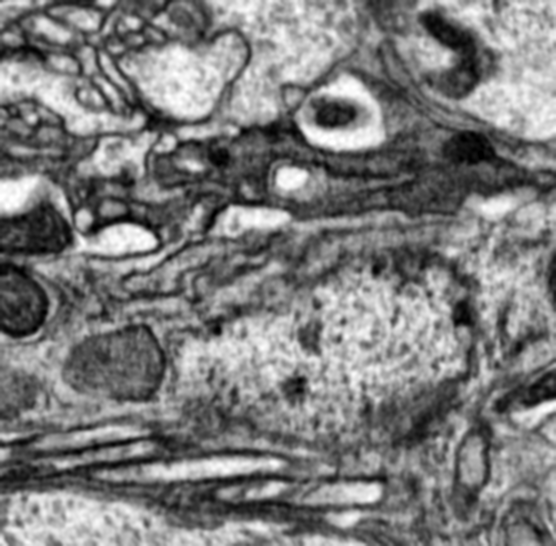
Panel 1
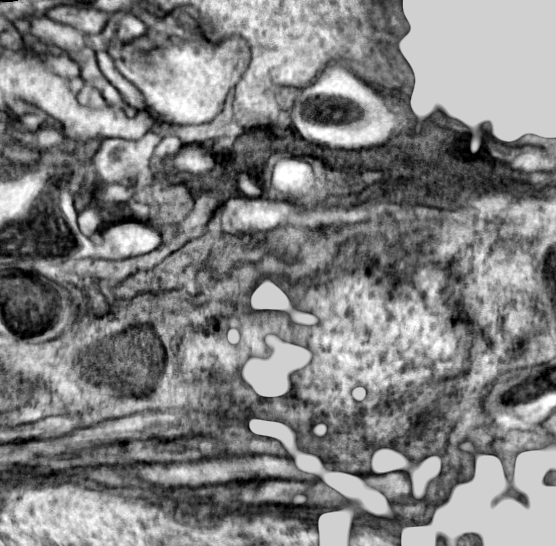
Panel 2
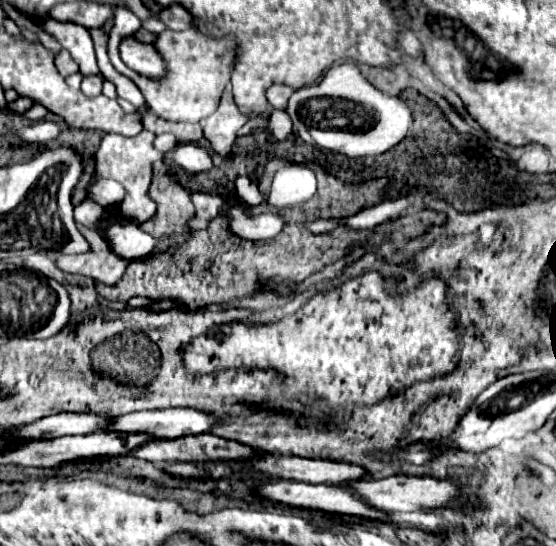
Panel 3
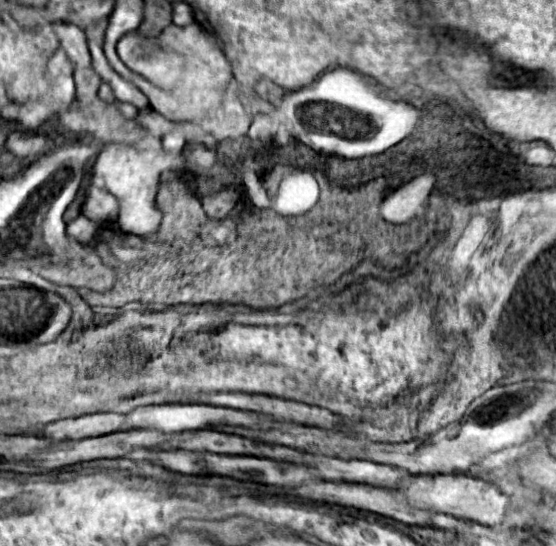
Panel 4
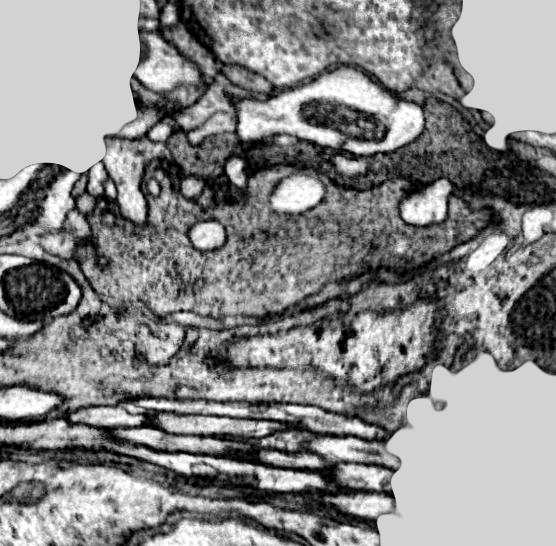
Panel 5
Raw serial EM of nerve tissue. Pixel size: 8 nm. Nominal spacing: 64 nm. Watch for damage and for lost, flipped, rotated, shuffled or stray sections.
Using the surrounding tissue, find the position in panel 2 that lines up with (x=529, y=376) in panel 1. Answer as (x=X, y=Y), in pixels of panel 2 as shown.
(x=533, y=370)

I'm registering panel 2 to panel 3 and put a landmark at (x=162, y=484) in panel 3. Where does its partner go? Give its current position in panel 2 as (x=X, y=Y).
(x=160, y=488)

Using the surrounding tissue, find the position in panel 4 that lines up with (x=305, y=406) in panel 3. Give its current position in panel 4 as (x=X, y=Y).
(x=312, y=407)

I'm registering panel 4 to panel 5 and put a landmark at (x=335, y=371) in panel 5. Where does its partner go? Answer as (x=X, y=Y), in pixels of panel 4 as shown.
(x=338, y=377)

